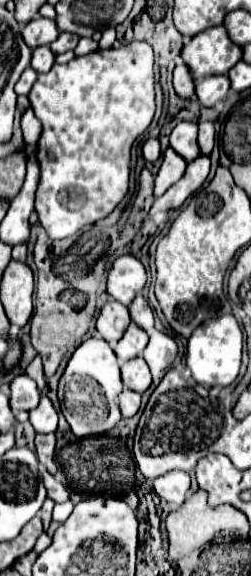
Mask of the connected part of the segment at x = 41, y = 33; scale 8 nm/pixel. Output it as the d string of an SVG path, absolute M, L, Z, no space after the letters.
M34 18L32 22L28 22L24 28L22 28L22 36L24 36L24 42L34 50L38 46L48 46L50 42L54 42L58 38L60 30L56 28L56 22L50 20L50 18Z

